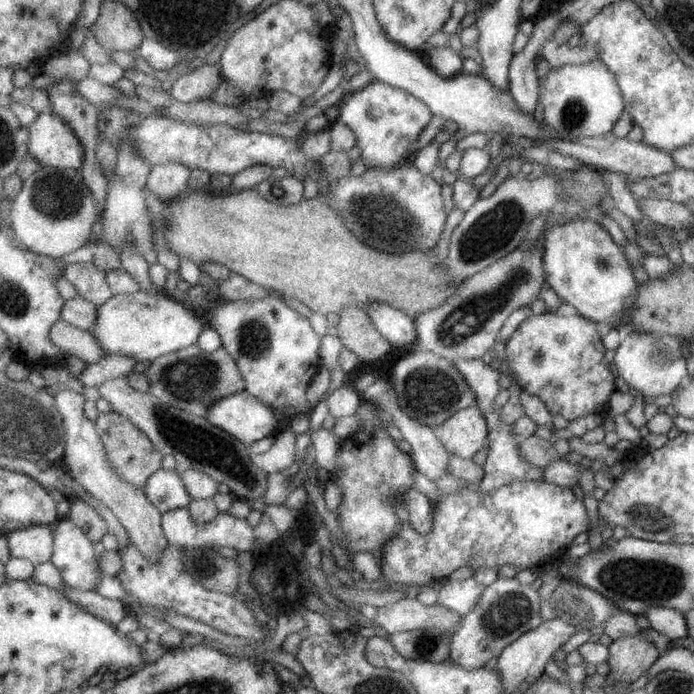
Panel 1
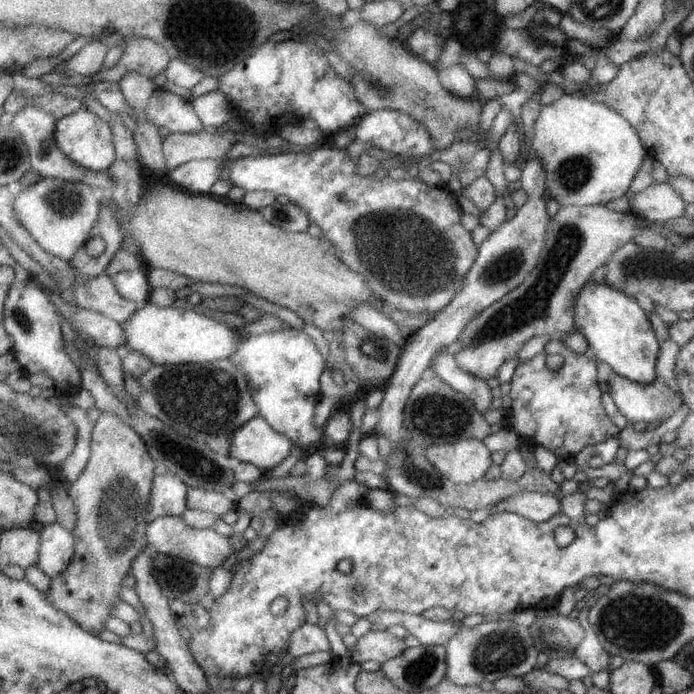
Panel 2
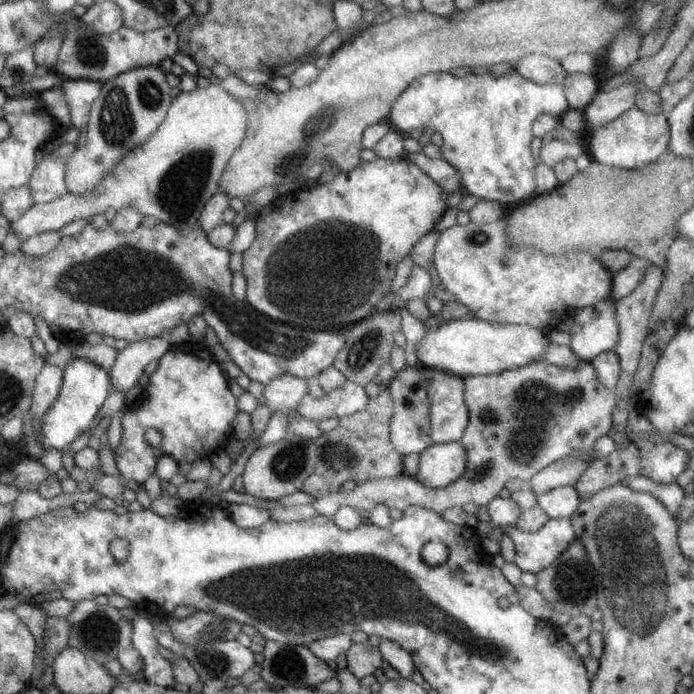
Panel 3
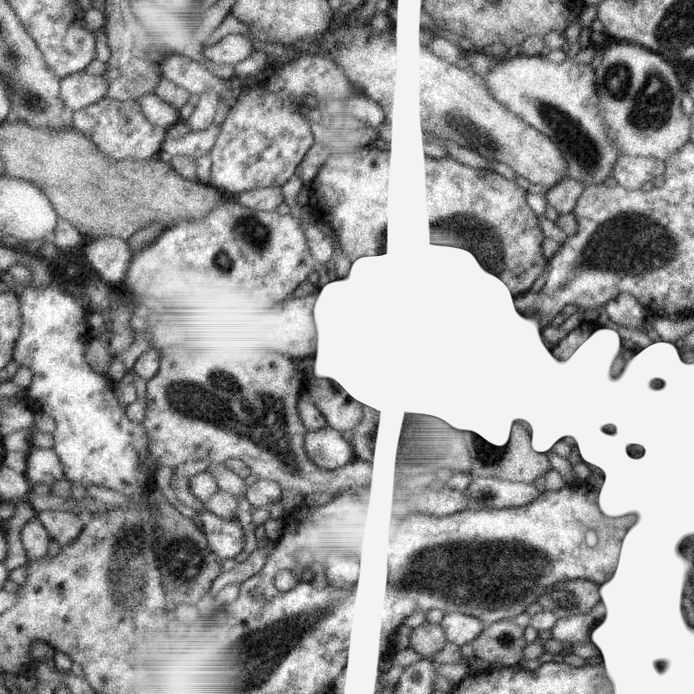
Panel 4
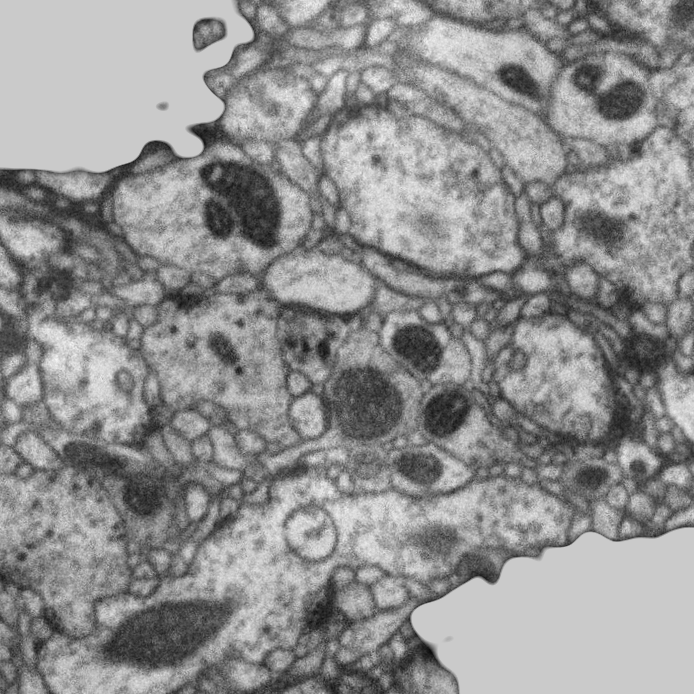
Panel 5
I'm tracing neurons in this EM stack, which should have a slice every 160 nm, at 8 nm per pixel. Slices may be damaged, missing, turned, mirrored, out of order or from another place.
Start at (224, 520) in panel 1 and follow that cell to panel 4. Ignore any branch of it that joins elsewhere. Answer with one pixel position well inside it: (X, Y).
(226, 537)

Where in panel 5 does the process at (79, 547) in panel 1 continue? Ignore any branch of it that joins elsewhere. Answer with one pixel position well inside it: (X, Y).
(33, 448)

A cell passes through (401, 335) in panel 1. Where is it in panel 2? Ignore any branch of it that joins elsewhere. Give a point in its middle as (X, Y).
(377, 323)

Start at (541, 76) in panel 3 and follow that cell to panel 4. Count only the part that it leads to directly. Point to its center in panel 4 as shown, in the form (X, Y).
(235, 49)

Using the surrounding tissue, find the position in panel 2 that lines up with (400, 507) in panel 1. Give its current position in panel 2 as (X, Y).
(399, 536)

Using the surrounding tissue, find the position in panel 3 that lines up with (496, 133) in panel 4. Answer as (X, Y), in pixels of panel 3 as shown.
(278, 155)

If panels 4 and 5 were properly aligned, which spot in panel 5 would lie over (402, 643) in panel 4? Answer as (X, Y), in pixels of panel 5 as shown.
(338, 606)

